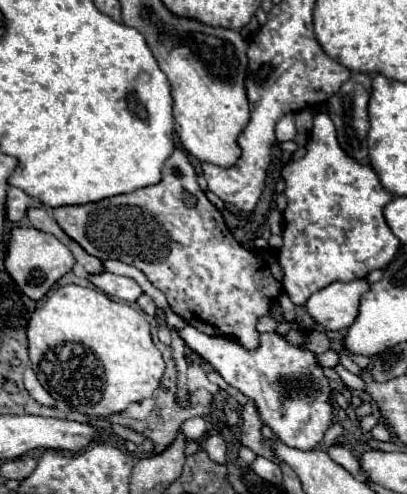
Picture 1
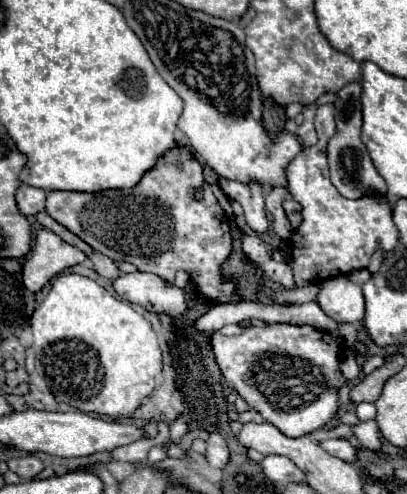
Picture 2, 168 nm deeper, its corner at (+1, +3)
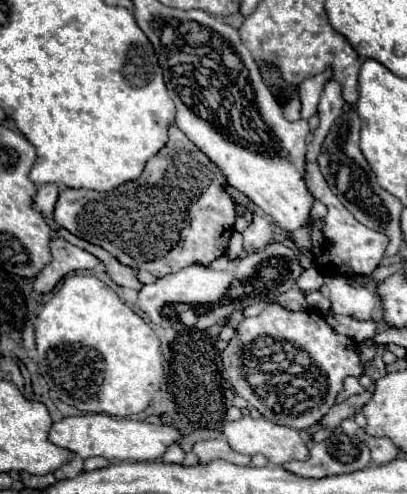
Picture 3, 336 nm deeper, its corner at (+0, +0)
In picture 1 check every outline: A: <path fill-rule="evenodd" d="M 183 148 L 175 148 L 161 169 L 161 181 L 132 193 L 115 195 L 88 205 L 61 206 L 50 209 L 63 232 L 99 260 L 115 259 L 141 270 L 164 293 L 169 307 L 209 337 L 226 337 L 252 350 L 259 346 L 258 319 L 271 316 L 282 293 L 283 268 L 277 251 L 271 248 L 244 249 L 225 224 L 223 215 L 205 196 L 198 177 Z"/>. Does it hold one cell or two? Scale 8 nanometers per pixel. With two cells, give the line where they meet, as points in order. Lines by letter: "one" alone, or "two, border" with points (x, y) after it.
A: one

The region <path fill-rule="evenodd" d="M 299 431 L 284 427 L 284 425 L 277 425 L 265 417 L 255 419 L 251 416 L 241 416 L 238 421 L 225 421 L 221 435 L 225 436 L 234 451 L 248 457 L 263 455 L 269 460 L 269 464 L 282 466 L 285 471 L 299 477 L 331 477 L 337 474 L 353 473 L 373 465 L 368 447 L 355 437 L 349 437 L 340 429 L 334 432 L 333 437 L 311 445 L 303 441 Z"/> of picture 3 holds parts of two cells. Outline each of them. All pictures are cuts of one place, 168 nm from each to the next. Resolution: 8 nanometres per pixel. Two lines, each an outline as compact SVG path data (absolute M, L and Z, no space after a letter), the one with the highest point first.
M241 416L238 421L225 421L221 432L225 436L229 446L248 457L253 455L263 455L269 460L269 464L282 466L283 463L292 460L306 461L310 458L310 445L306 444L301 438L300 430L277 425L268 421L265 417L260 419L251 416Z
M338 429L333 437L310 445L308 460L287 461L282 467L299 477L322 478L353 473L372 465L368 447Z

